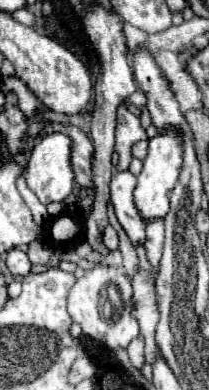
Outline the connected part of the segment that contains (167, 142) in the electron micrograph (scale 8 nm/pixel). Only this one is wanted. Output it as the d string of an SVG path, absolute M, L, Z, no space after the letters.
M167 130L167 134L157 134L153 140L149 140L149 154L143 162L143 170L137 176L137 186L133 192L135 206L143 218L143 222L151 222L155 218L165 218L169 212L169 194L177 182L179 166L183 162L183 140L175 134L175 130Z

